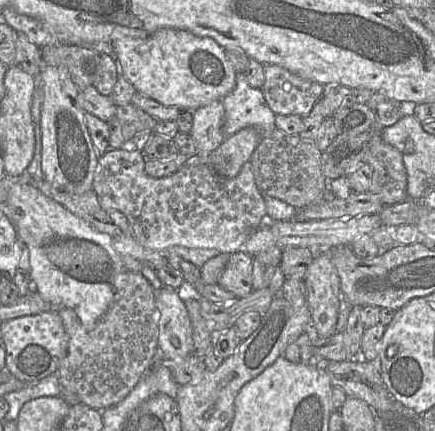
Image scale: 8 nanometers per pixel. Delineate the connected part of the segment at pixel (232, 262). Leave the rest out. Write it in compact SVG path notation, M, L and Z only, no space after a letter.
M244 250L230 254L223 269L218 285L233 293L237 298L247 297L252 293L253 257Z

